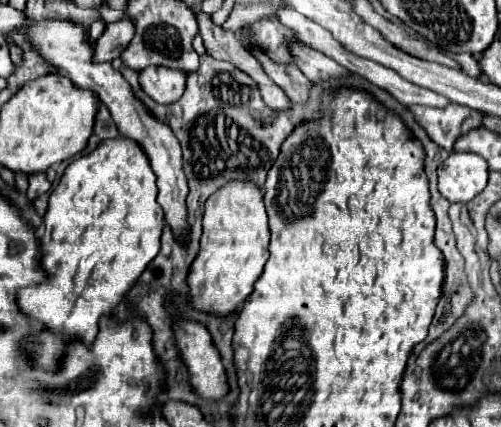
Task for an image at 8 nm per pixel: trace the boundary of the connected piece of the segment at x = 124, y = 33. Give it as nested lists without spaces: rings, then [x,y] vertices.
[[[128,17],[116,23],[108,23],[102,37],[94,45],[94,63],[106,63],[120,57],[120,53],[130,43],[130,37],[134,37],[134,25],[130,25]]]

